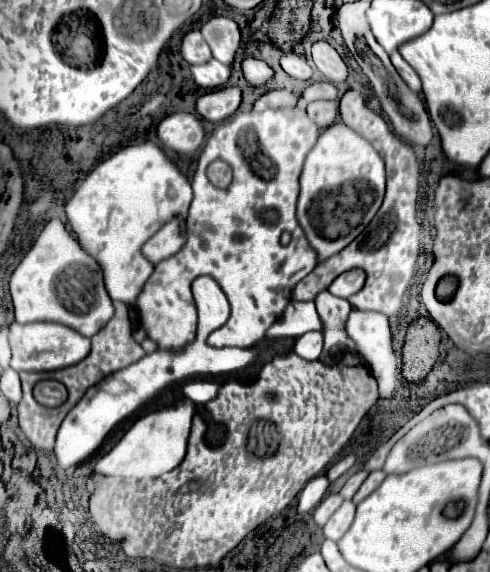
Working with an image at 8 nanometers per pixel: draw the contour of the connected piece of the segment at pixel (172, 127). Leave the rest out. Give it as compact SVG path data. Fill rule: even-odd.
M170 114L158 124L158 138L166 148L192 156L204 142L204 128L196 114Z

